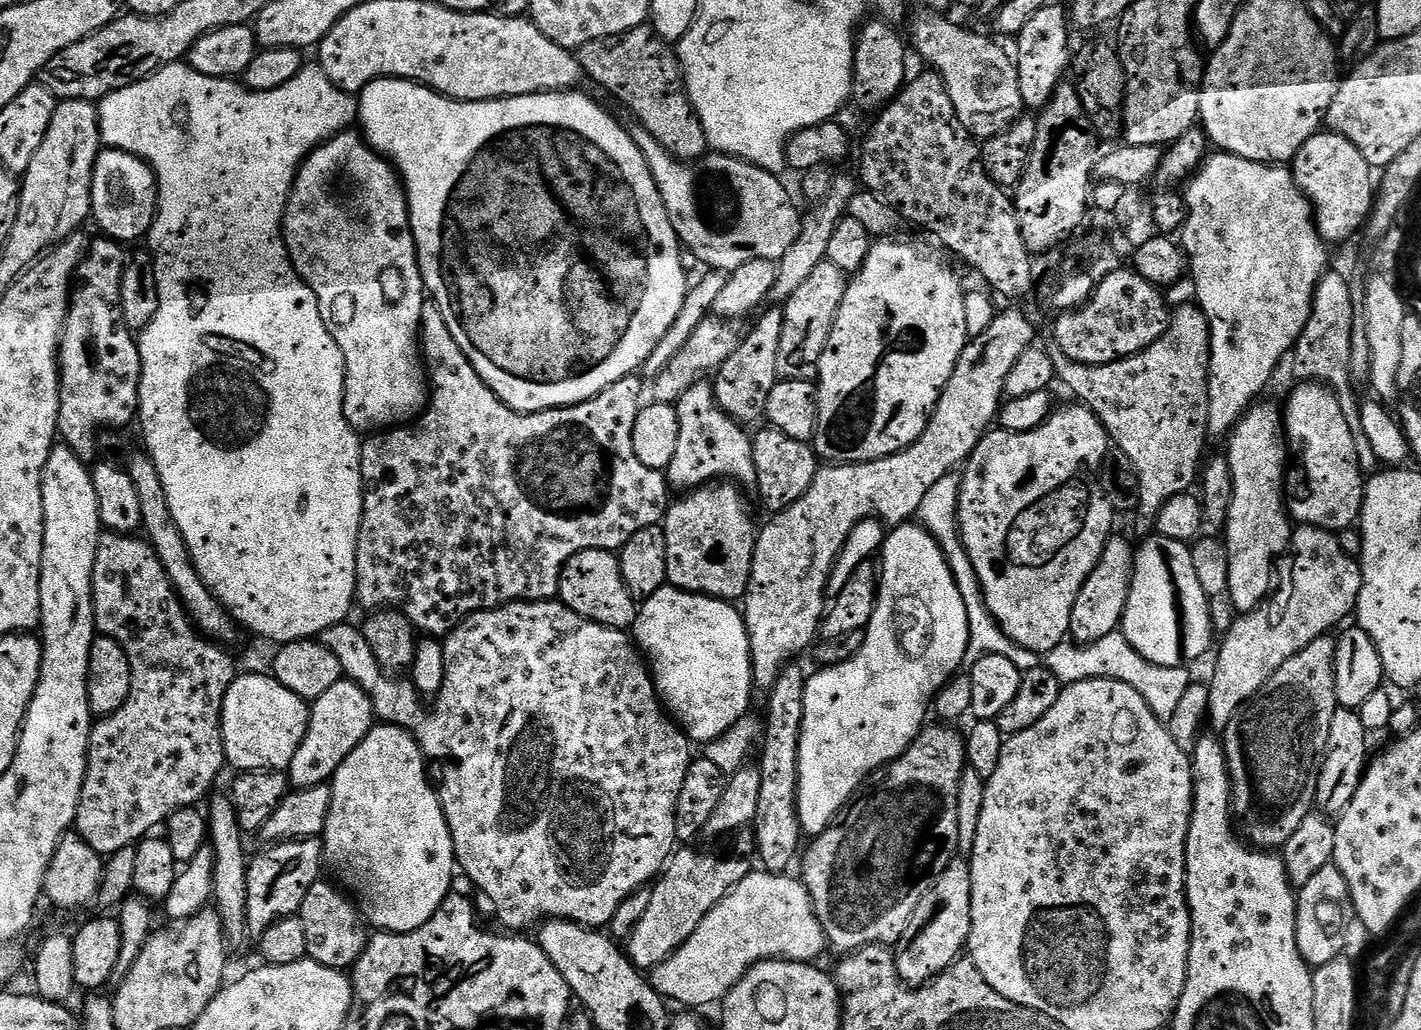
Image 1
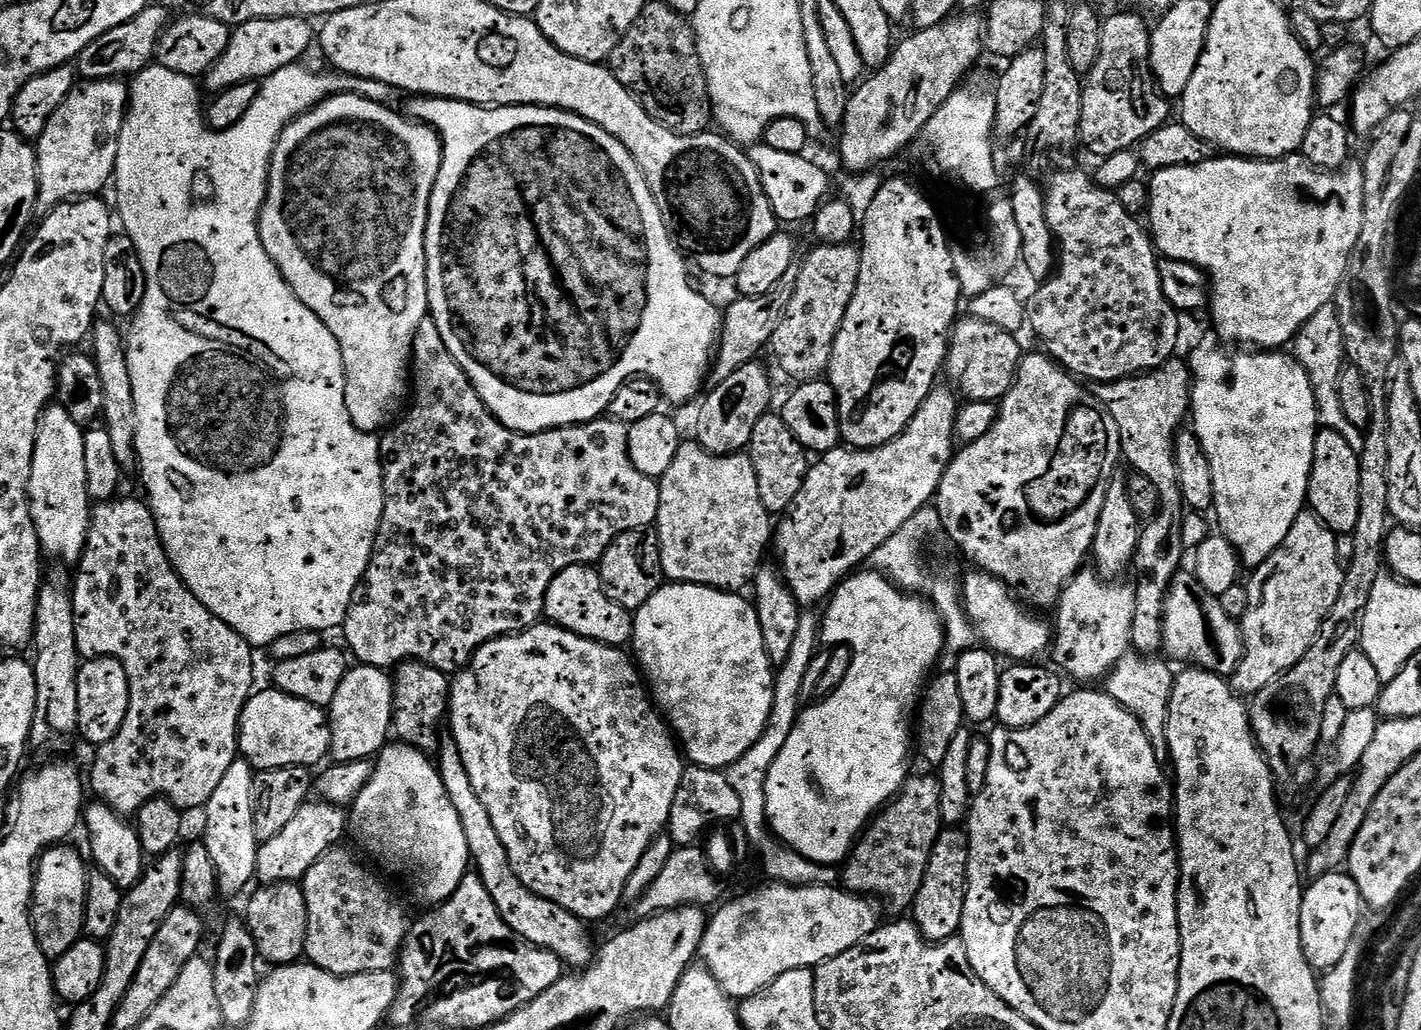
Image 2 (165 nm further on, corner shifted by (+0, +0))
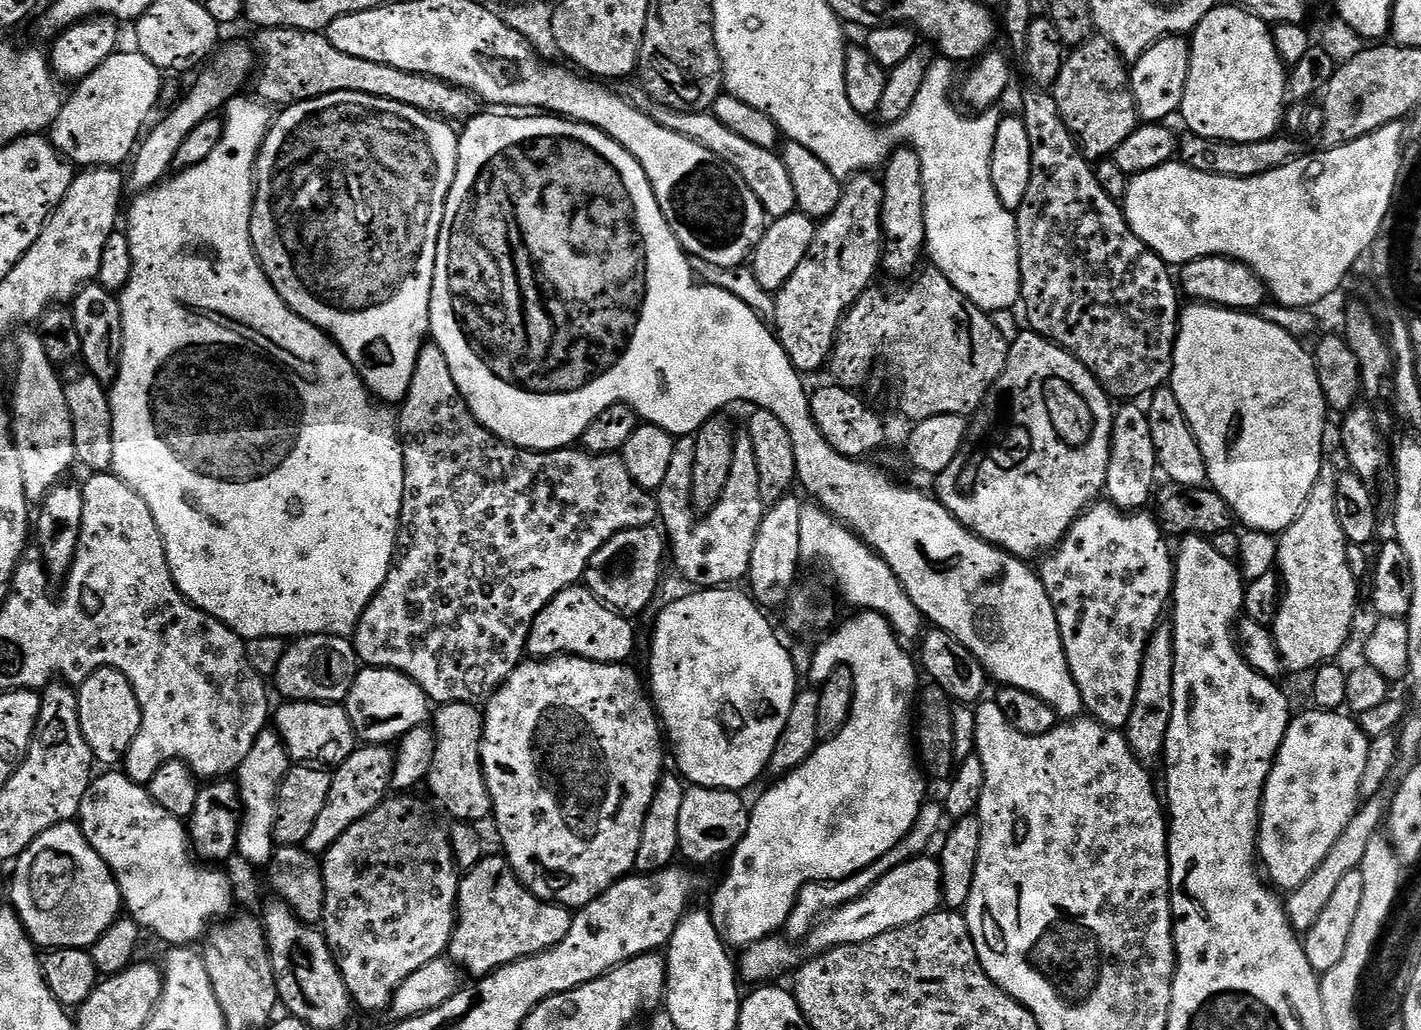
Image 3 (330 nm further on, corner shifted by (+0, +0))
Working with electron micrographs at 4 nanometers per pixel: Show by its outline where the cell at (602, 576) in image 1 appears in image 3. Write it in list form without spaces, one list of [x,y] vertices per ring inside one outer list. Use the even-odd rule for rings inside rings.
[[[573,586],[559,592],[534,618],[526,652],[532,658],[581,656],[603,664],[622,664],[631,661],[636,648],[632,624],[629,617],[607,608],[589,588]]]

